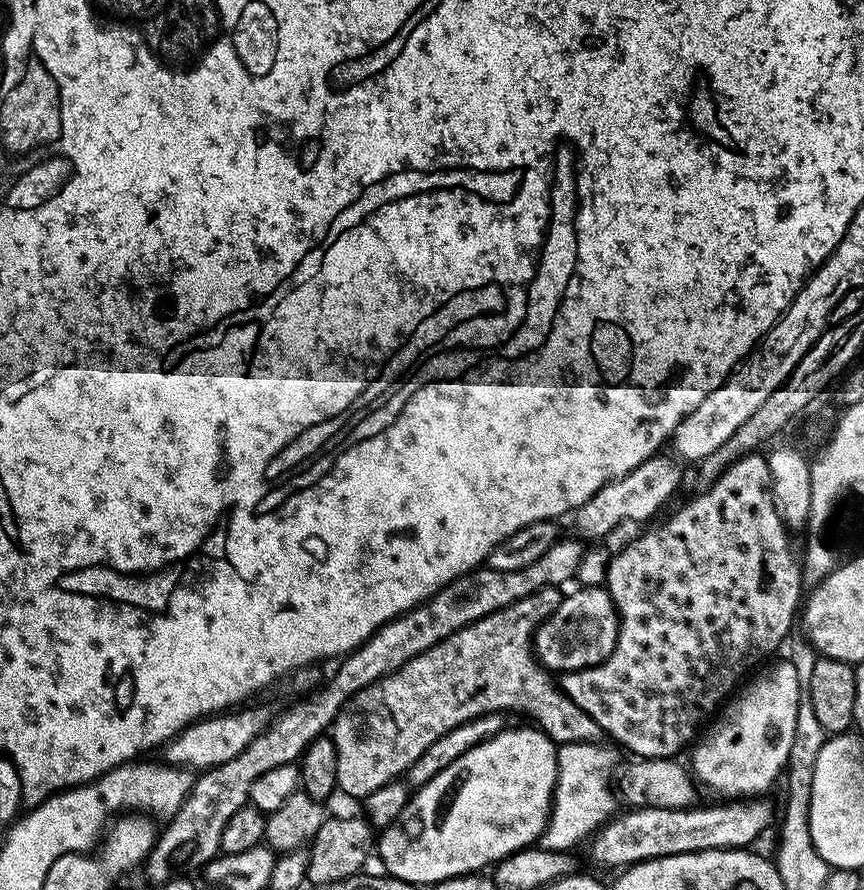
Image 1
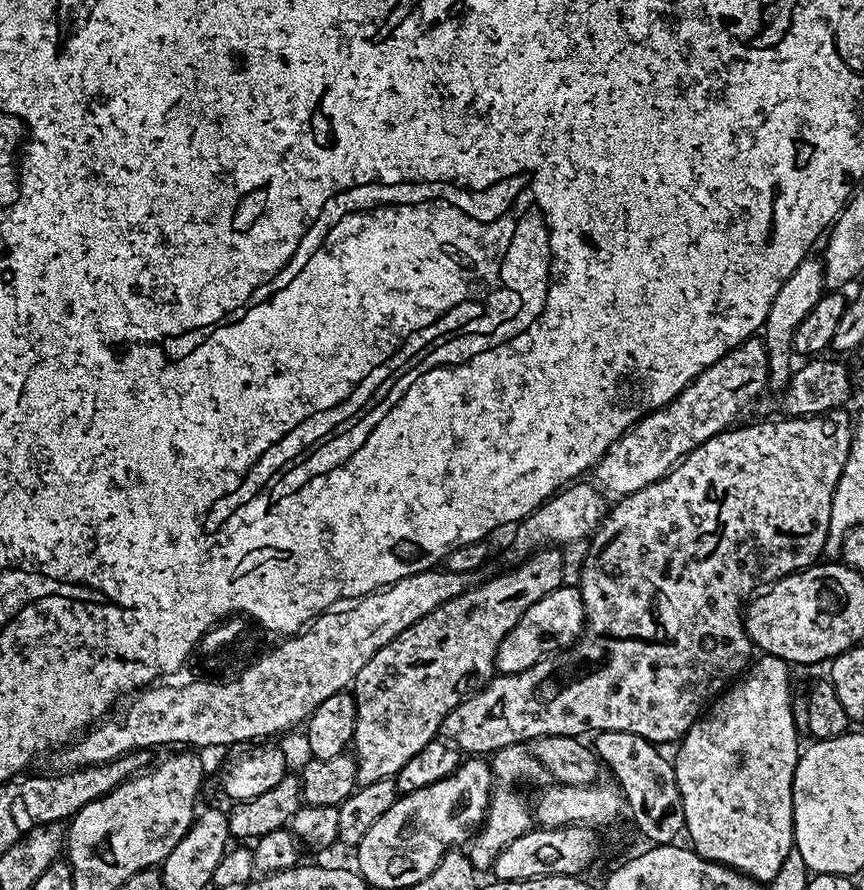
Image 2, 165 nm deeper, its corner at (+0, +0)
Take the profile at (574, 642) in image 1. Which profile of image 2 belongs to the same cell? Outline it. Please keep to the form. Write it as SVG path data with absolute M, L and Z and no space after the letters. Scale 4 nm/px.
M561 586L550 594L538 598L522 618L506 634L502 640L496 655L496 672L505 676L513 676L522 670L530 670L539 660L547 660L553 654L564 654L568 647L575 645L585 635L586 617L584 615L584 603L579 587Z

